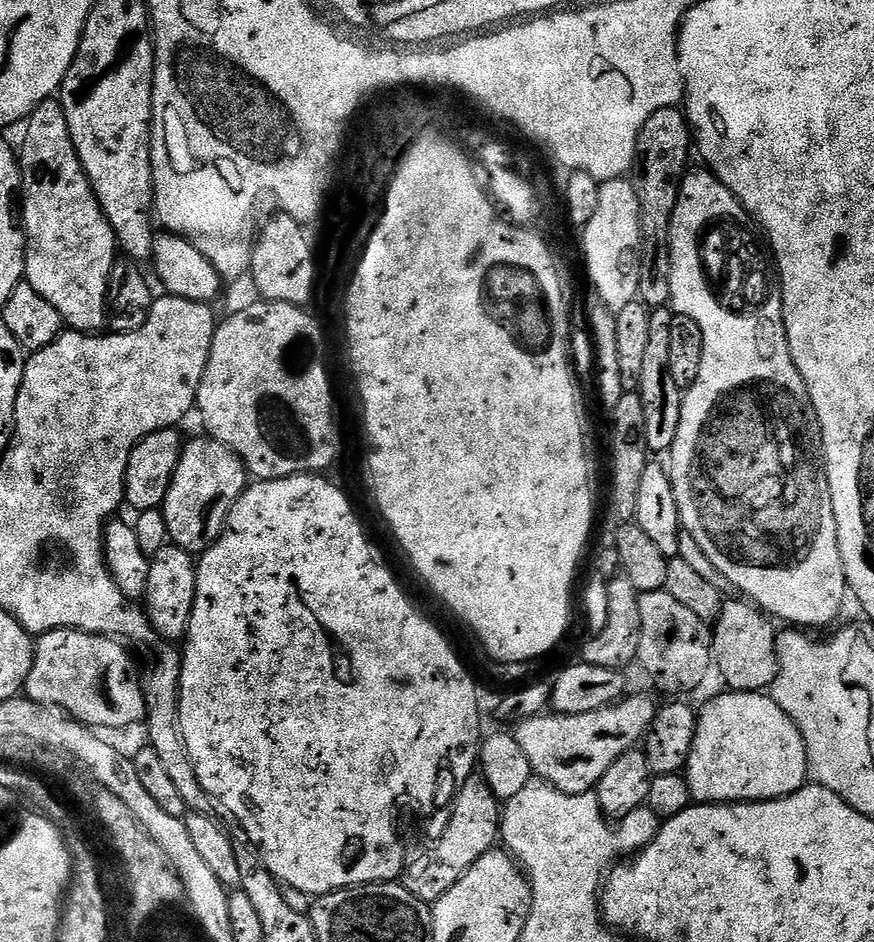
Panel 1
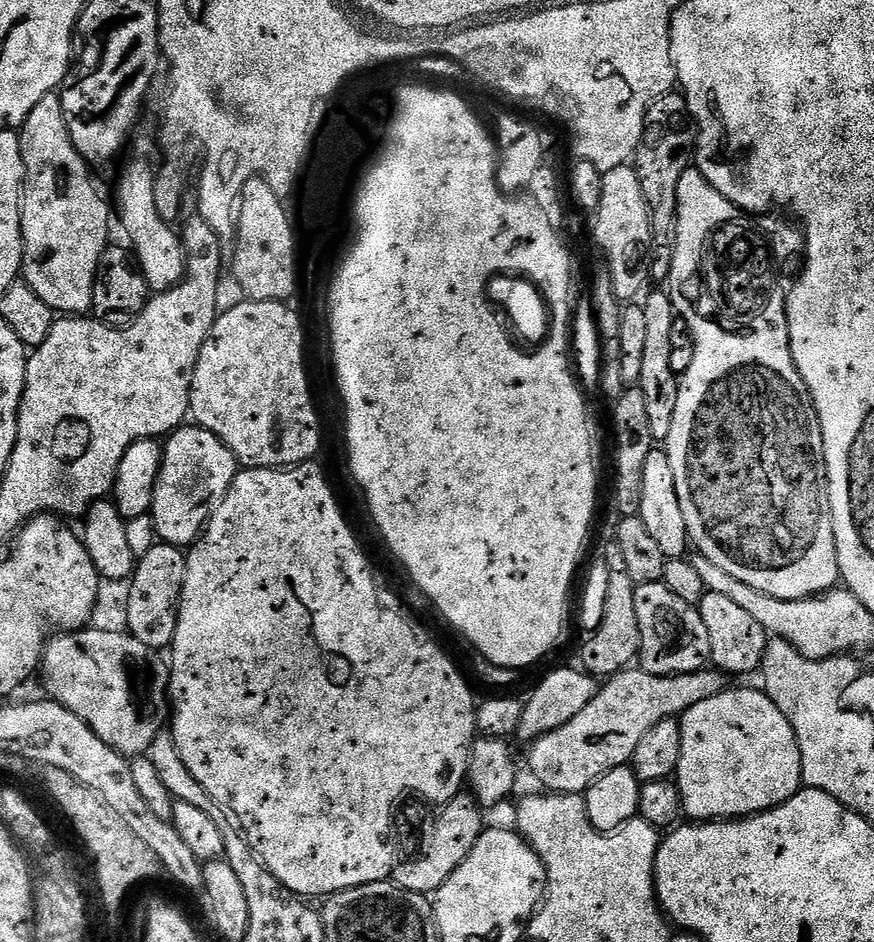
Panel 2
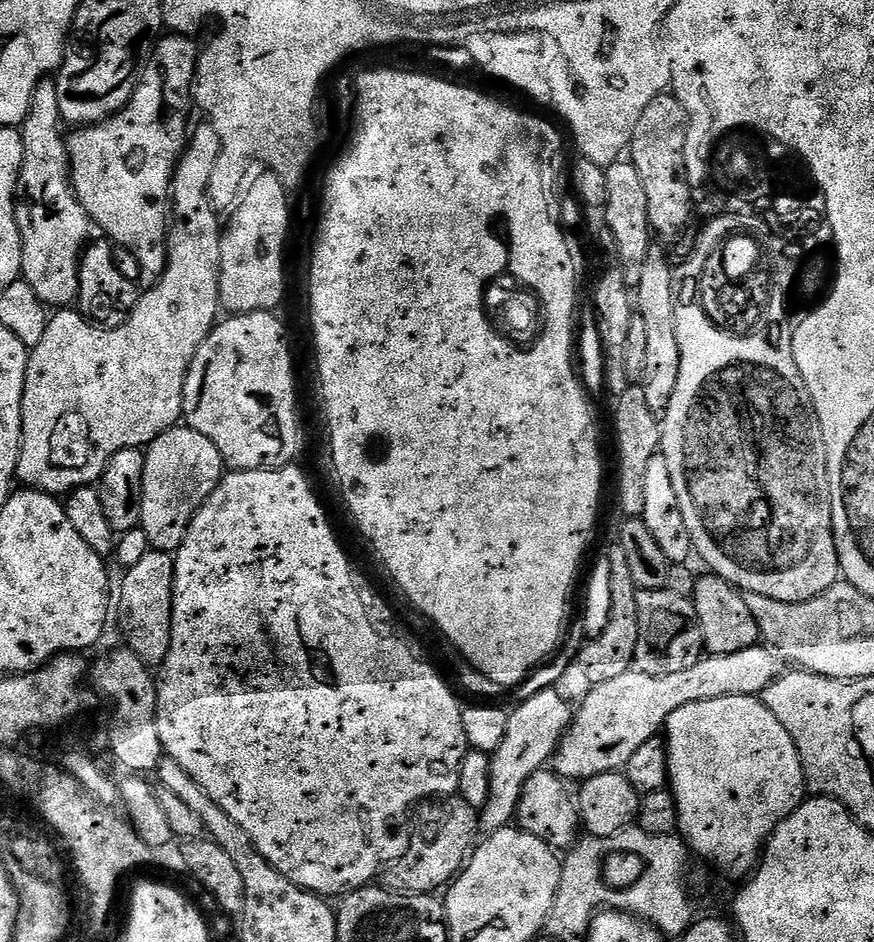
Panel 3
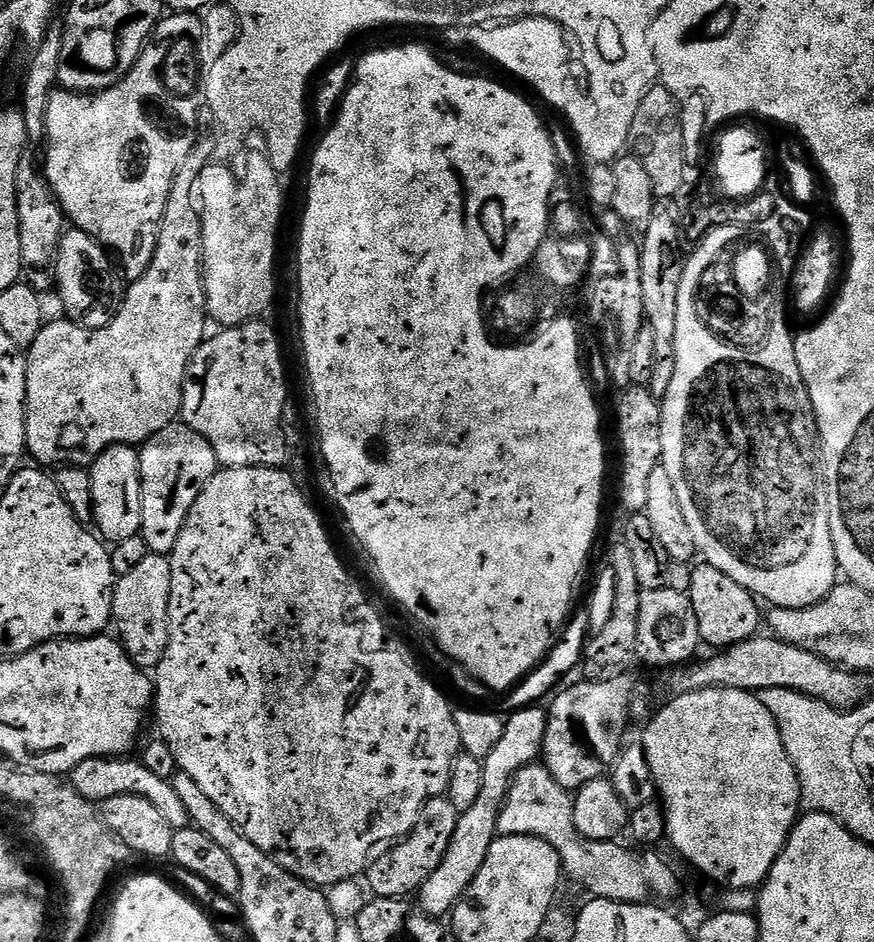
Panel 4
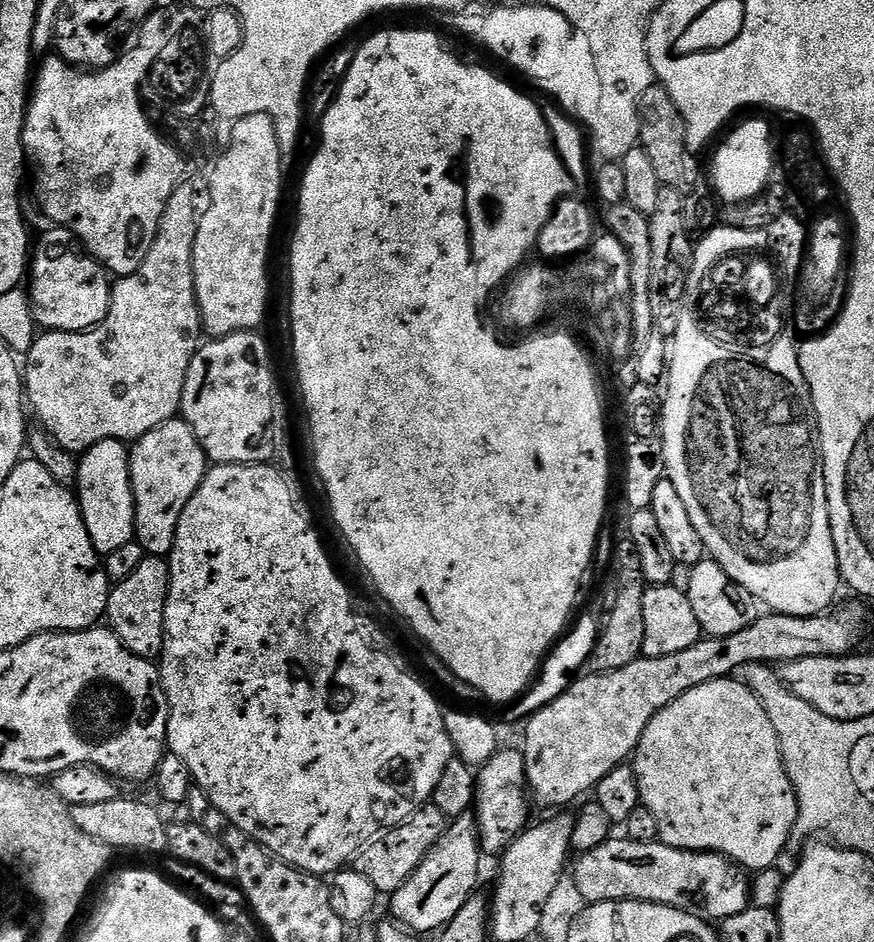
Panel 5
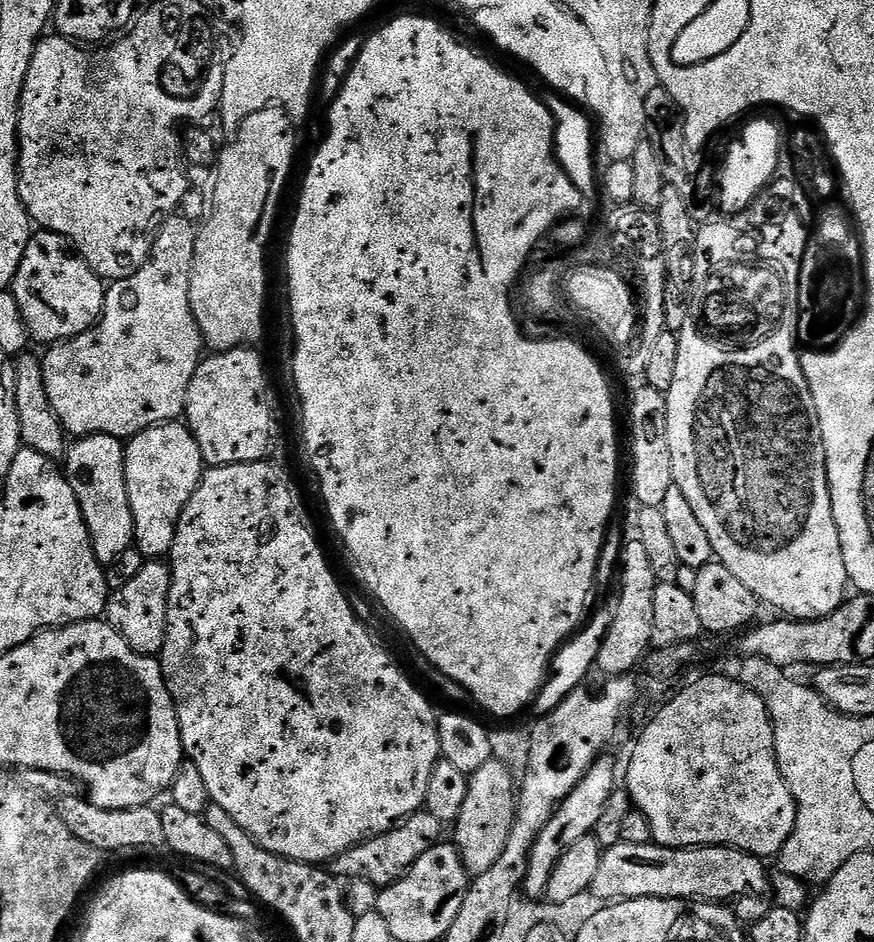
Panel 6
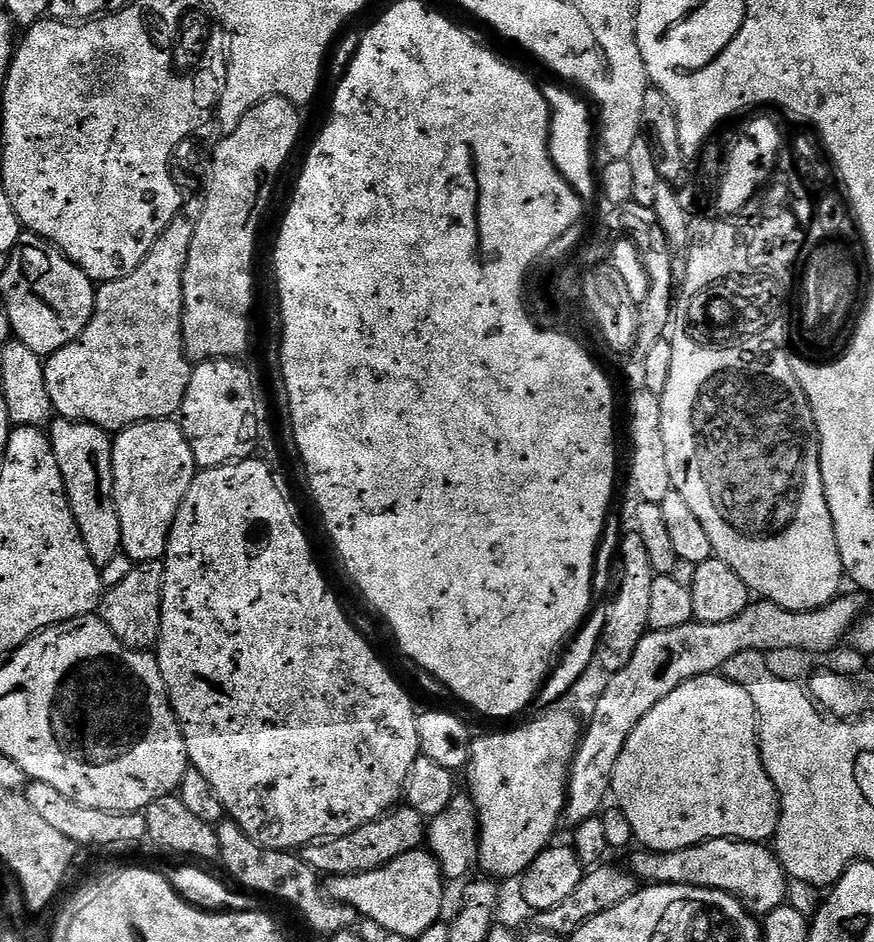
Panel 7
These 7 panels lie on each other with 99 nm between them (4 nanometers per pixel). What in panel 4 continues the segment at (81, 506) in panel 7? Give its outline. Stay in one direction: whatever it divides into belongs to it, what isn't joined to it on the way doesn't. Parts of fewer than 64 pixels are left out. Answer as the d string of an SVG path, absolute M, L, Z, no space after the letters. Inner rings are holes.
M115 444L90 465L90 491L94 494L92 524L109 545L140 535L142 526L142 482L140 454L133 445Z

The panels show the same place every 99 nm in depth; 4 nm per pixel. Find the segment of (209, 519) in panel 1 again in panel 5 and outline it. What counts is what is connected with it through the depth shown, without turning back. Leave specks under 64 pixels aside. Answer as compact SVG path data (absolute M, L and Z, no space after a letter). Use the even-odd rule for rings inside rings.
M173 418L150 430L131 445L130 478L136 499L136 539L150 556L167 557L174 546L182 510L204 481L210 461L194 430L182 418Z

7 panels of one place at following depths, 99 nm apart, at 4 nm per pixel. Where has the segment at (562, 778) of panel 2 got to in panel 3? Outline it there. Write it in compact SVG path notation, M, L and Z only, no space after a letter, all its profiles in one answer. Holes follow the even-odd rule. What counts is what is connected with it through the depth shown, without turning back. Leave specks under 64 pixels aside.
M757 642L732 654L705 654L694 666L678 670L676 674L655 676L633 670L611 682L591 685L556 748L554 771L568 782L583 782L598 774L619 772L642 742L650 742L650 738L661 735L674 710L710 698L759 697L785 668L780 653Z

